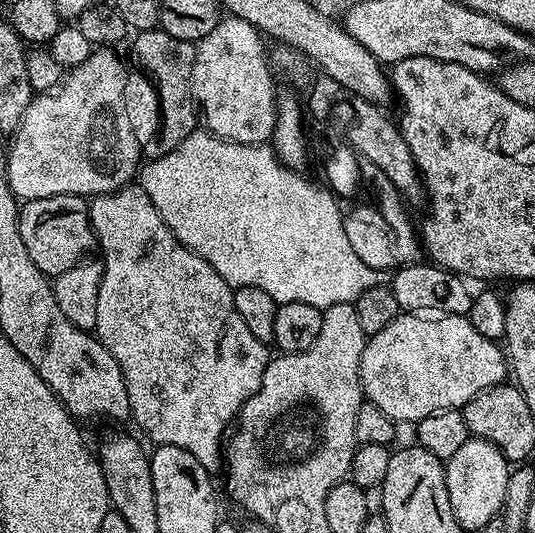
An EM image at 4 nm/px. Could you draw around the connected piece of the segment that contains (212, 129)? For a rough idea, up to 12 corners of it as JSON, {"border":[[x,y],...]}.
{"border":[[222,17],[195,43],[204,129],[272,139],[279,94],[260,30]]}

